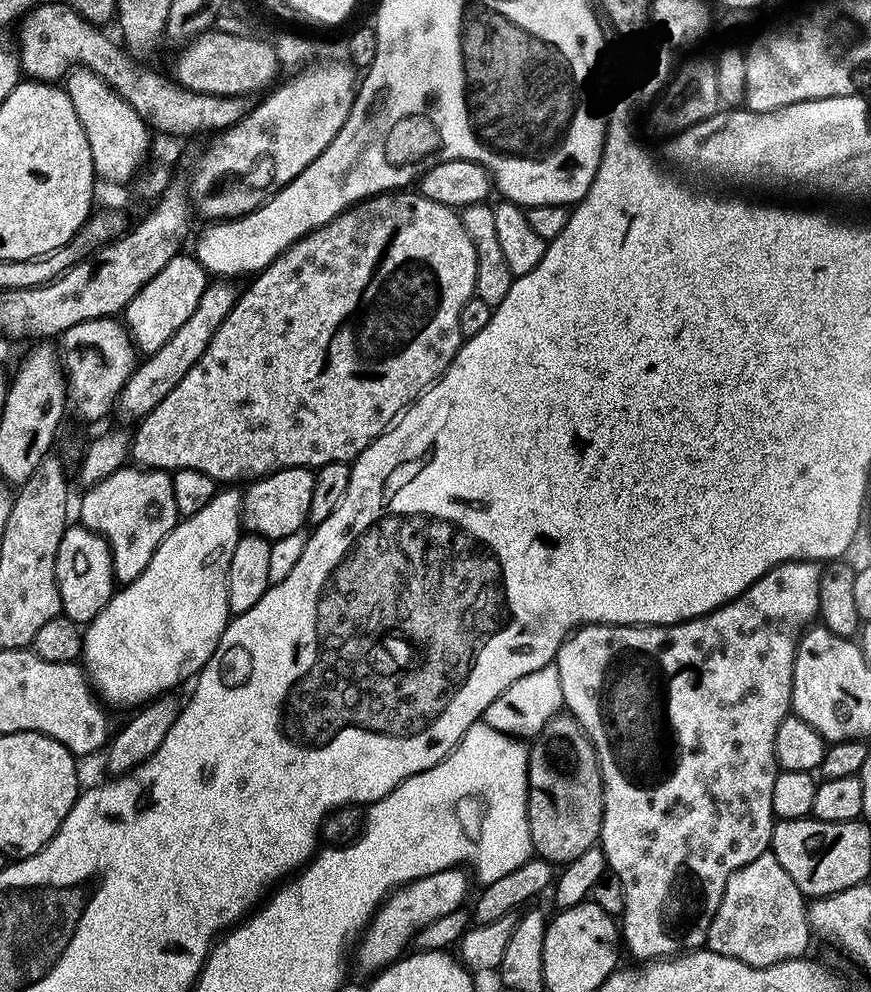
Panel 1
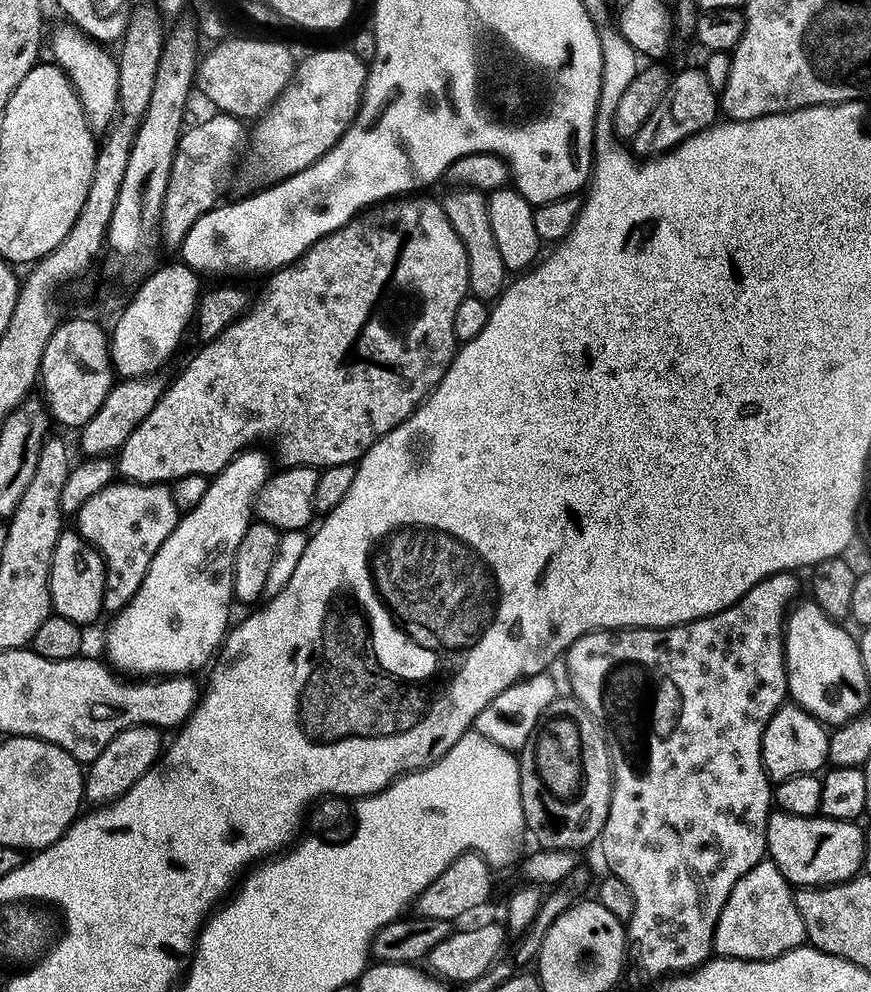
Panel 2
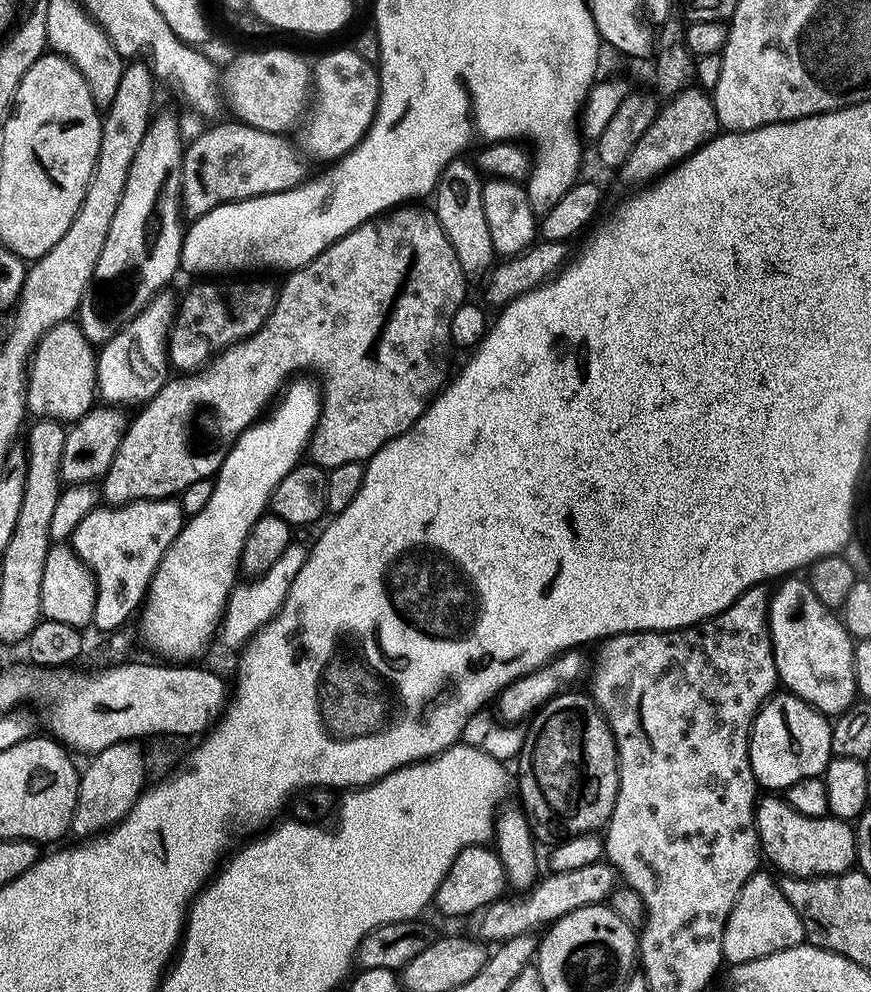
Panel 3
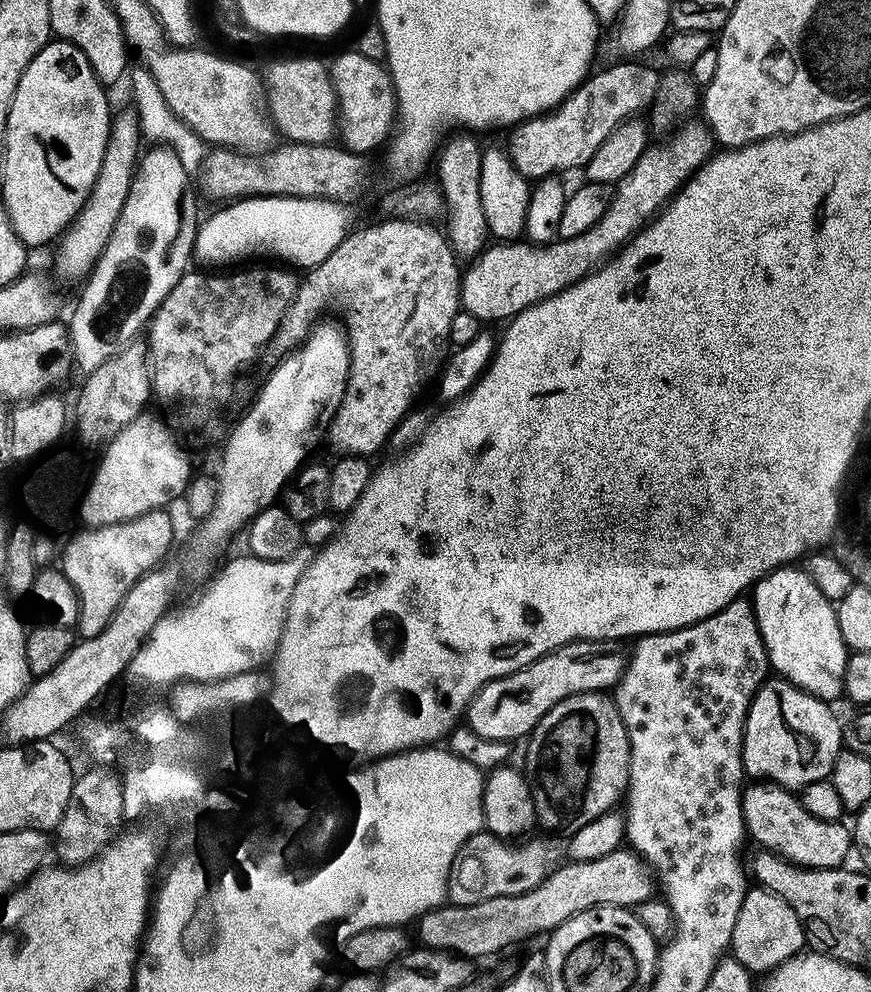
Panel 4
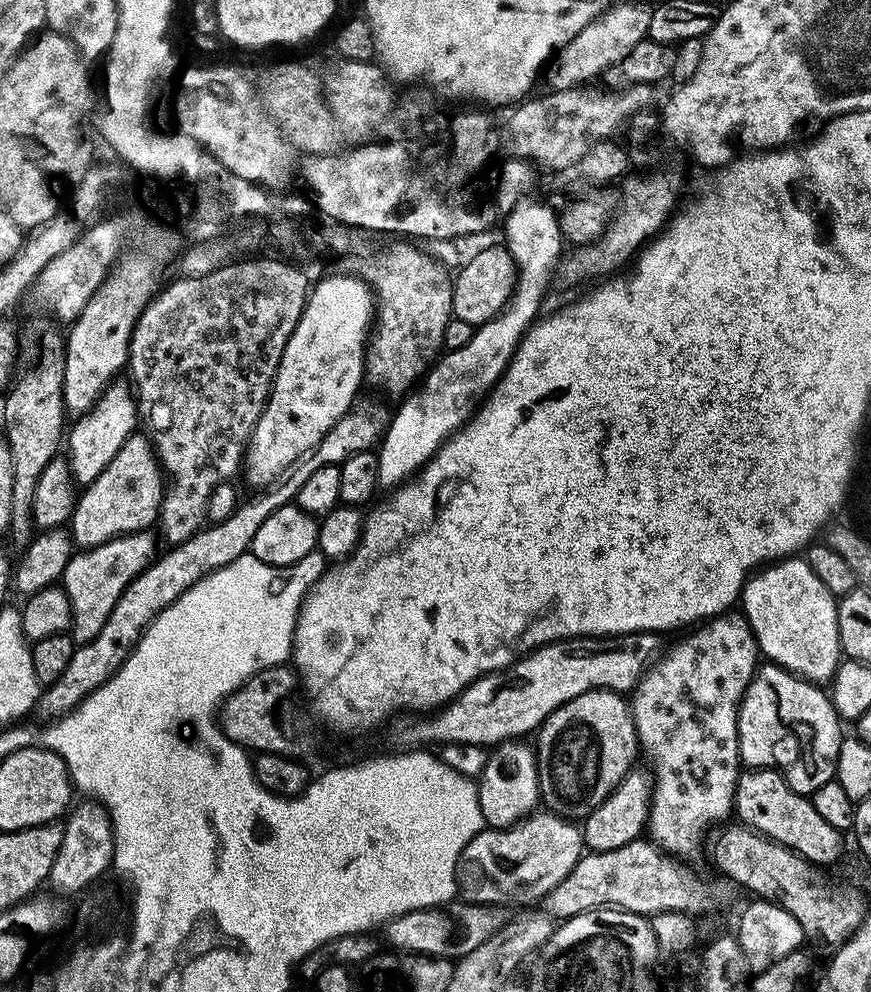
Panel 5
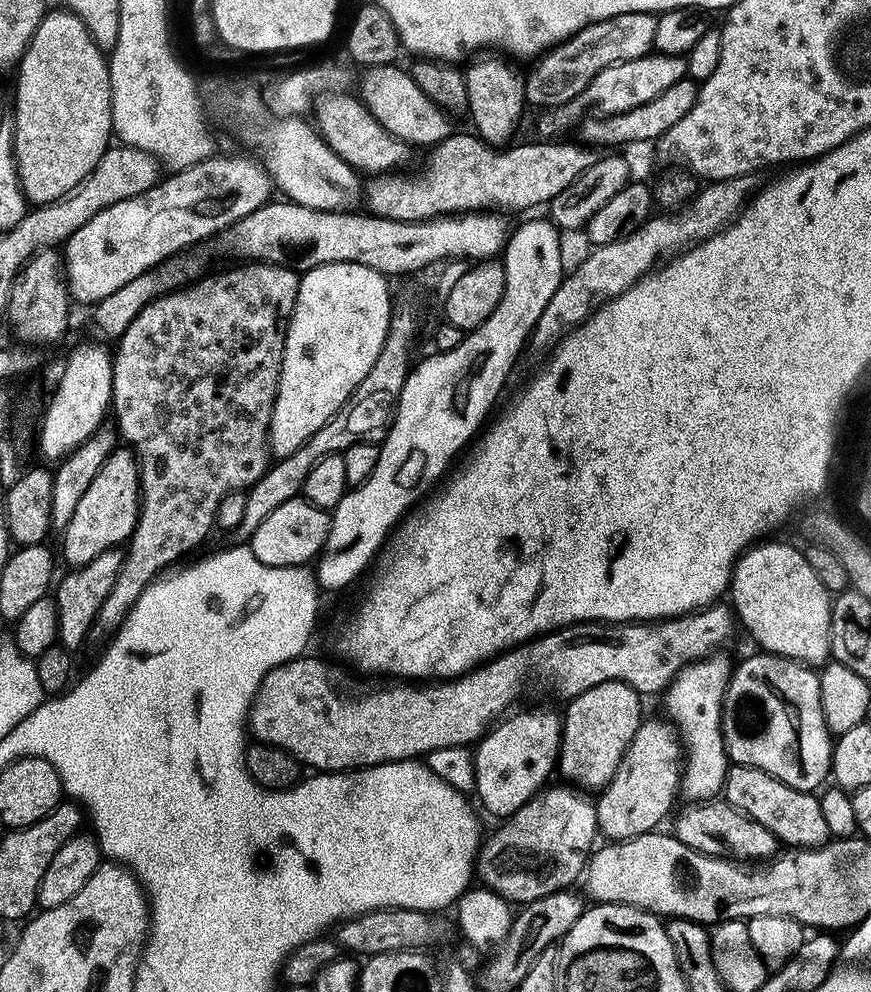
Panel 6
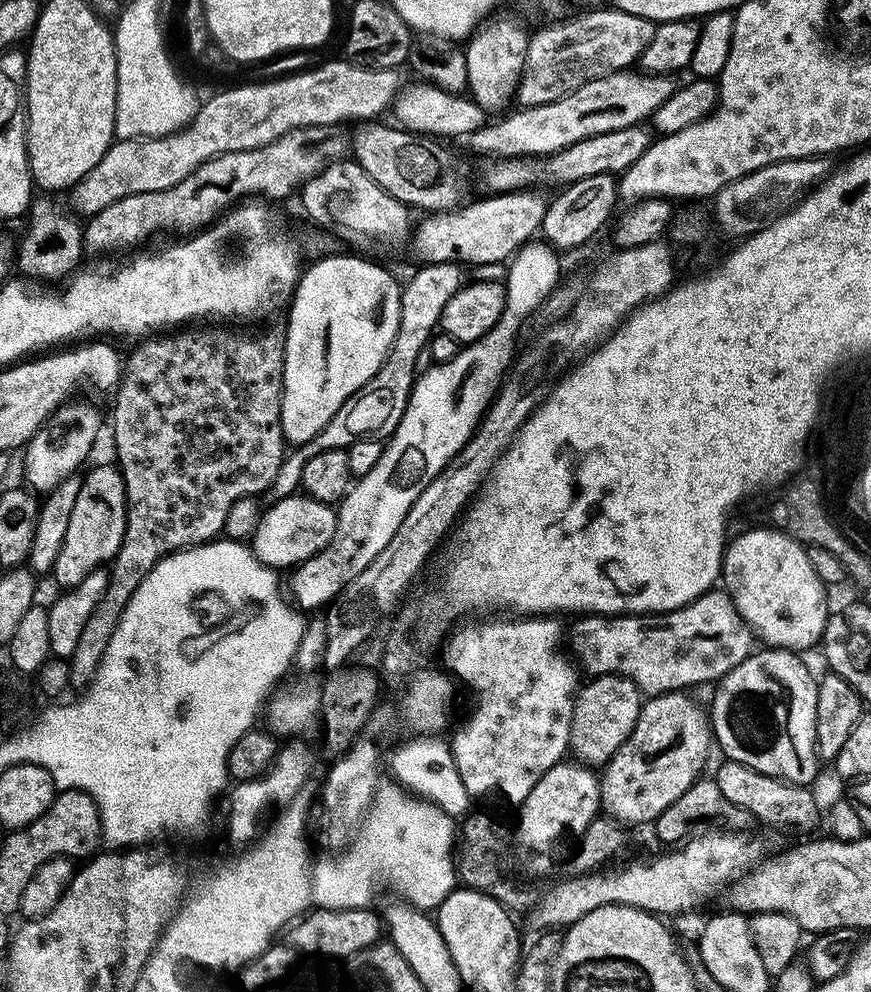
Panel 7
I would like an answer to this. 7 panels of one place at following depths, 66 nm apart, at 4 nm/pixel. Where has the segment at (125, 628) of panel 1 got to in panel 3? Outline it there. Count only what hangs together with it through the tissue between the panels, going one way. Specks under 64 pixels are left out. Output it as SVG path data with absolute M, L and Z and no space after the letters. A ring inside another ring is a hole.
M296 379L279 393L266 414L232 443L212 480L213 493L206 506L200 513L185 519L184 529L174 538L162 562L158 562L148 595L139 609L138 621L145 642L165 661L195 661L195 656L203 652L212 636L214 640L224 619L228 598L238 583L236 572L240 568L244 539L254 522L269 511L278 482L282 482L305 455L312 431L320 420L322 388L315 379Z

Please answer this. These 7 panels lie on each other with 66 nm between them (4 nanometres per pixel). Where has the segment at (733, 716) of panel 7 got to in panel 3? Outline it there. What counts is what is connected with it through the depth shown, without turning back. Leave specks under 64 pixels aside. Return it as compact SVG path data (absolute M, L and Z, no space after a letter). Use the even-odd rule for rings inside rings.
M777 691L765 700L754 718L748 739L748 757L756 783L764 790L787 790L794 782L802 782L802 778L823 777L833 757L829 717L792 692Z

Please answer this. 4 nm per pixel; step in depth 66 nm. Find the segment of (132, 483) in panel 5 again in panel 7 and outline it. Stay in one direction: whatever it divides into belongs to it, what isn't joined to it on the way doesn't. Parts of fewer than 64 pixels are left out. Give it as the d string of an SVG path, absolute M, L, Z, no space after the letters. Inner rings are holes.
M109 464L98 465L88 477L81 479L81 489L67 523L65 540L50 573L51 579L61 584L61 589L78 586L86 574L96 568L104 568L120 553L128 521L128 505L124 499L124 475L119 467Z

